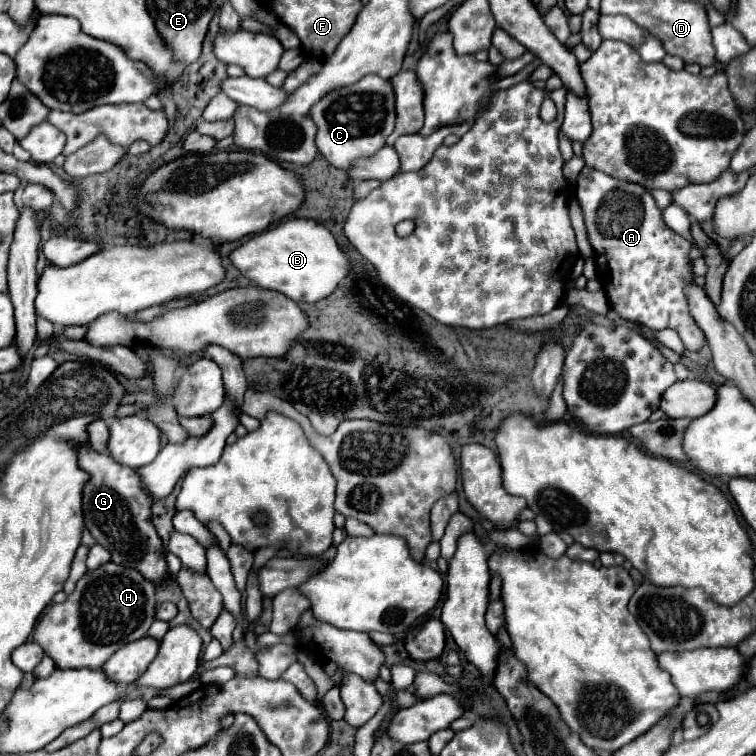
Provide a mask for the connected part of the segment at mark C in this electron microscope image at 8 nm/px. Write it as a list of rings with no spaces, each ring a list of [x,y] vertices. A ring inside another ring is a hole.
[[[367,75],[355,85],[327,93],[311,113],[317,123],[317,149],[337,169],[349,171],[357,159],[375,155],[395,127],[395,95],[389,81]]]

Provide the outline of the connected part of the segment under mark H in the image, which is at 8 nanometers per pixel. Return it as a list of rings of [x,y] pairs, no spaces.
[[[105,563],[95,571],[87,571],[75,585],[75,591],[67,597],[65,603],[53,603],[49,605],[43,615],[39,617],[35,631],[33,631],[33,641],[39,643],[49,655],[59,669],[101,669],[103,663],[123,645],[129,641],[137,641],[137,637],[145,637],[147,629],[151,627],[155,619],[155,585],[147,581],[139,571],[127,569],[115,563]]]

